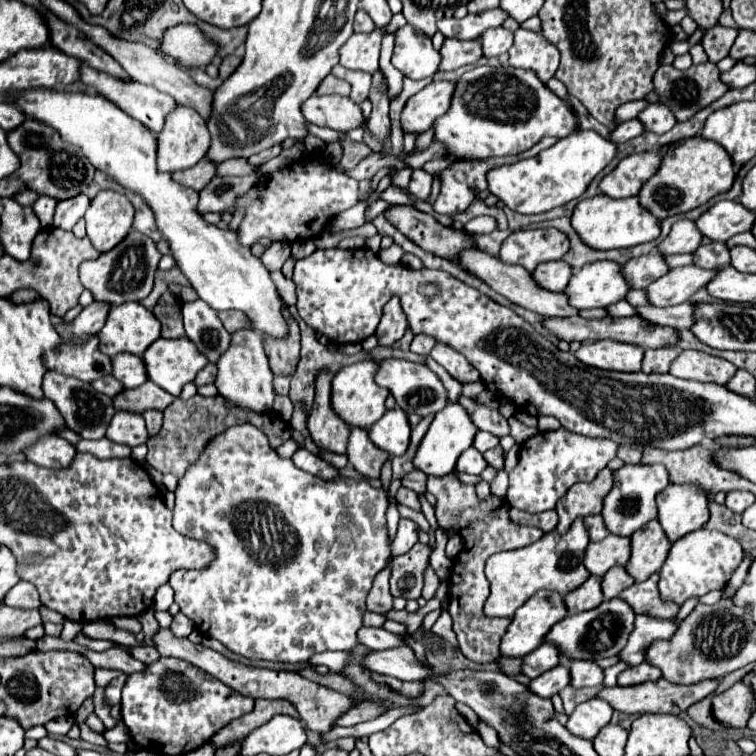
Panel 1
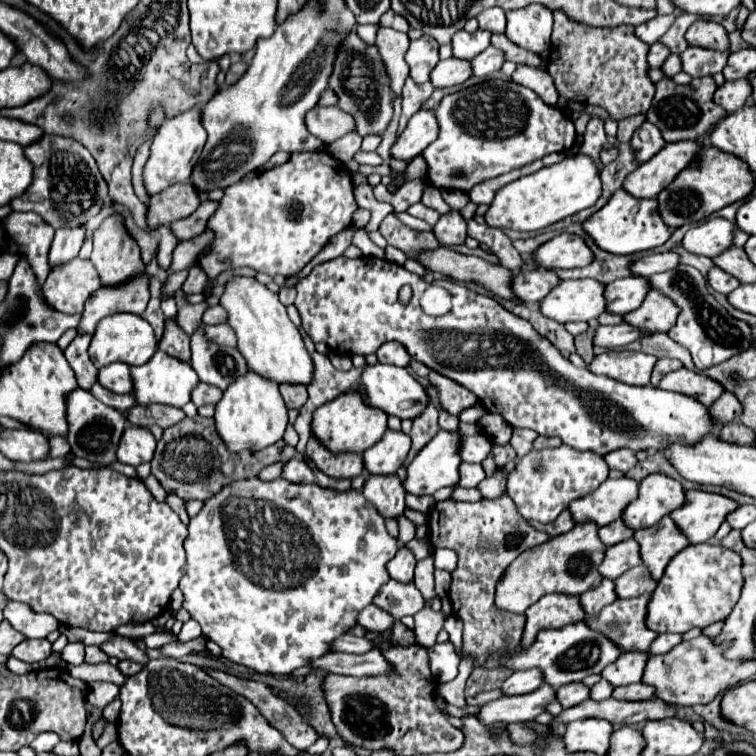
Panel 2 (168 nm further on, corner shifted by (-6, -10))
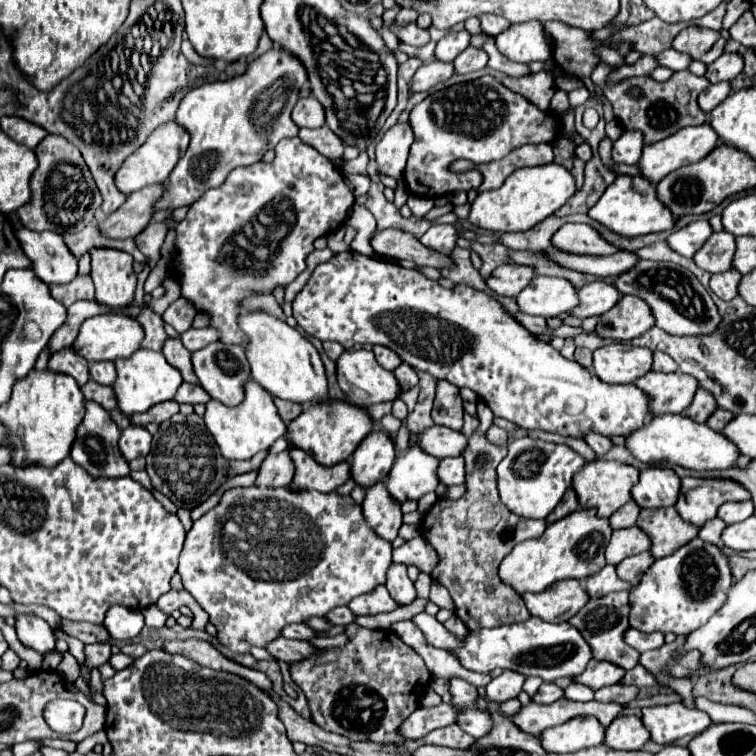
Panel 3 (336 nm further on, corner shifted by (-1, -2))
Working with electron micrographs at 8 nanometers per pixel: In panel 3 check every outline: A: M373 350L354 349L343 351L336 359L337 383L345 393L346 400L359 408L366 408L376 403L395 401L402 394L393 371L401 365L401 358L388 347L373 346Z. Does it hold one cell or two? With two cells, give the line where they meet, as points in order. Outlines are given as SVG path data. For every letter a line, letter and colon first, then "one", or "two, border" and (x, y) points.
A: two, border (372, 351), (374, 358), (392, 372)

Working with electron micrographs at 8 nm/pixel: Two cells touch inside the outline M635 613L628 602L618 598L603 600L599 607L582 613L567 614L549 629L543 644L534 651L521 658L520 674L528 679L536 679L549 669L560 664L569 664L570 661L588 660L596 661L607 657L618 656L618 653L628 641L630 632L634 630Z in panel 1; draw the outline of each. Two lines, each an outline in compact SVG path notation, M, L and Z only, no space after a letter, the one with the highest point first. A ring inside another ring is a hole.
M618 598L603 600L599 607L582 613L567 614L549 629L543 644L555 645L569 661L596 661L607 657L618 656L634 630L635 613L628 602Z
M541 644L540 647L536 647L534 651L522 657L521 662L520 674L522 673L528 679L536 679L549 669L556 668L560 664L568 665L570 661L563 658L563 654L556 649L555 645Z

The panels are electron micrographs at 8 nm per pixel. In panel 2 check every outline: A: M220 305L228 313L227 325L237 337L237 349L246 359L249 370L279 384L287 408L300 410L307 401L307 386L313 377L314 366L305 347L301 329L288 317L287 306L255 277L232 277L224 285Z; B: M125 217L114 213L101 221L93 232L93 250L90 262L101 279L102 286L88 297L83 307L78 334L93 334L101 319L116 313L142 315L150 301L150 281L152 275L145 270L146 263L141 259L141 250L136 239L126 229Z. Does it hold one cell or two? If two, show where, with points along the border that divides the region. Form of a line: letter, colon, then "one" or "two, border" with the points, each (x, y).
A: two, border (279, 384), (290, 382), (301, 383), (306, 386)
B: two, border (144, 270), (138, 271), (125, 281), (102, 285)

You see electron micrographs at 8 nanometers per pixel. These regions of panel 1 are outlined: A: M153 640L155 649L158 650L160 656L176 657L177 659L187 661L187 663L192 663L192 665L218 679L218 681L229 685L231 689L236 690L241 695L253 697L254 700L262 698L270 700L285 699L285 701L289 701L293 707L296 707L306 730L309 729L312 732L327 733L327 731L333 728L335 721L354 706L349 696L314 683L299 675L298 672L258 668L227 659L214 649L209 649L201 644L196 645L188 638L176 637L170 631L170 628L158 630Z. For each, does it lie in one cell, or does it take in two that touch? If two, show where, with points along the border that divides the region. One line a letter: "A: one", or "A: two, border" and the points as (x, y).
A: one

